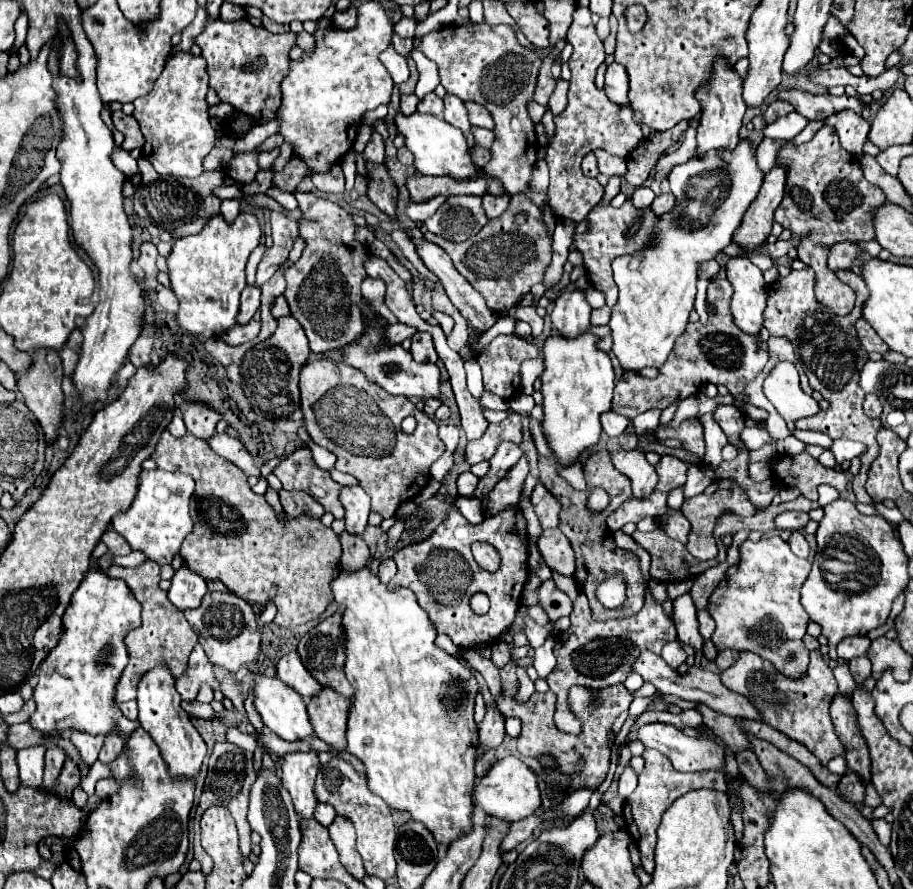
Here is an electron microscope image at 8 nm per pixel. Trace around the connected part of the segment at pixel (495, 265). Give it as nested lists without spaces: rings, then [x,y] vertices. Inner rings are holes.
[[[525,194],[511,196],[511,204],[507,212],[489,220],[479,234],[475,234],[465,242],[451,242],[431,232],[425,232],[425,238],[441,246],[453,258],[453,264],[459,270],[459,274],[467,278],[467,282],[487,300],[487,306],[495,312],[513,308],[519,302],[521,294],[529,292],[533,284],[543,282],[545,270],[551,264],[551,256],[553,256],[553,248],[551,248],[553,240],[547,236],[543,212]],[[519,212],[529,214],[525,226],[513,224],[513,216]]]

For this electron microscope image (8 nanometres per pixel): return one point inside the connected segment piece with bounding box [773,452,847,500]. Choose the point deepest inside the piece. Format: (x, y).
(806, 473)

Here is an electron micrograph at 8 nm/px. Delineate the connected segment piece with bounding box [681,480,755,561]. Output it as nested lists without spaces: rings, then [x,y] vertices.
[[[715,480],[705,488],[705,492],[701,492],[693,498],[687,498],[681,506],[681,514],[691,522],[691,532],[687,534],[685,548],[700,561],[713,559],[718,554],[717,542],[713,538],[713,528],[715,528],[715,520],[723,512],[733,512],[733,514],[739,514],[739,516],[755,514],[753,504],[749,502],[749,498],[743,494],[743,490],[733,480]]]

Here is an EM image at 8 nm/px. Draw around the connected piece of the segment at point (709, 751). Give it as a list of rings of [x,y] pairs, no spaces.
[[[647,724],[637,728],[637,740],[645,748],[663,752],[679,772],[725,768],[723,748],[709,738],[689,738],[669,724]]]

